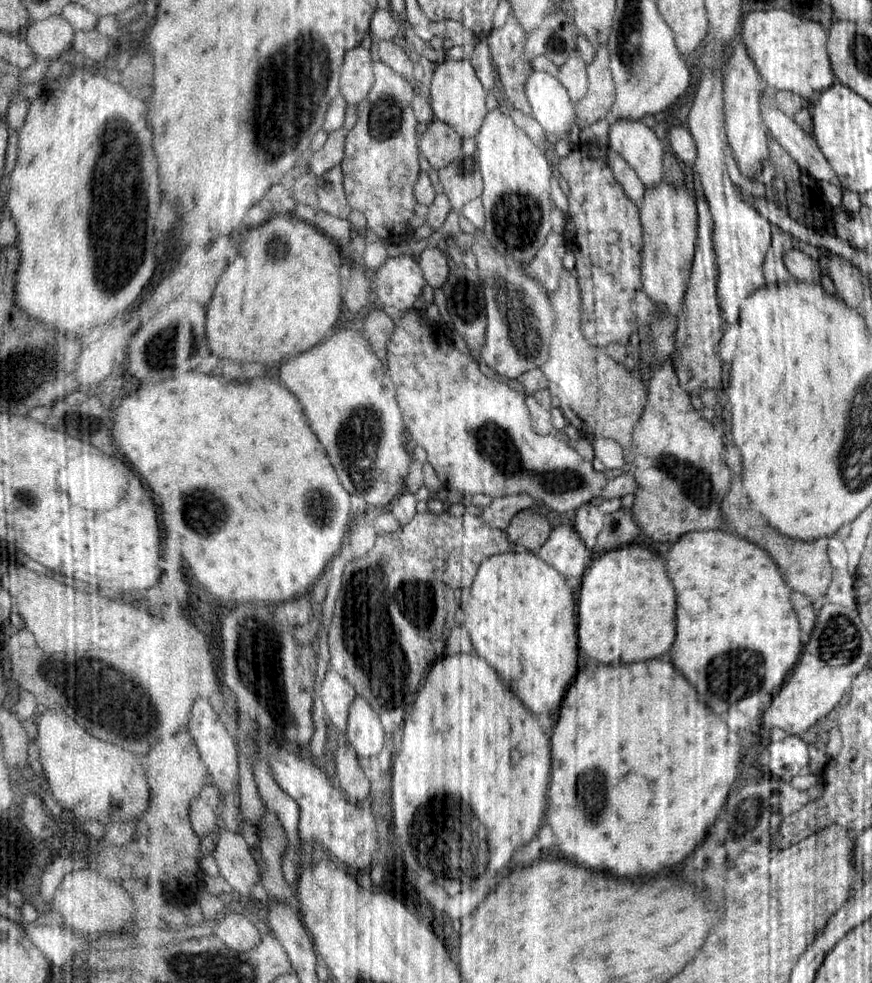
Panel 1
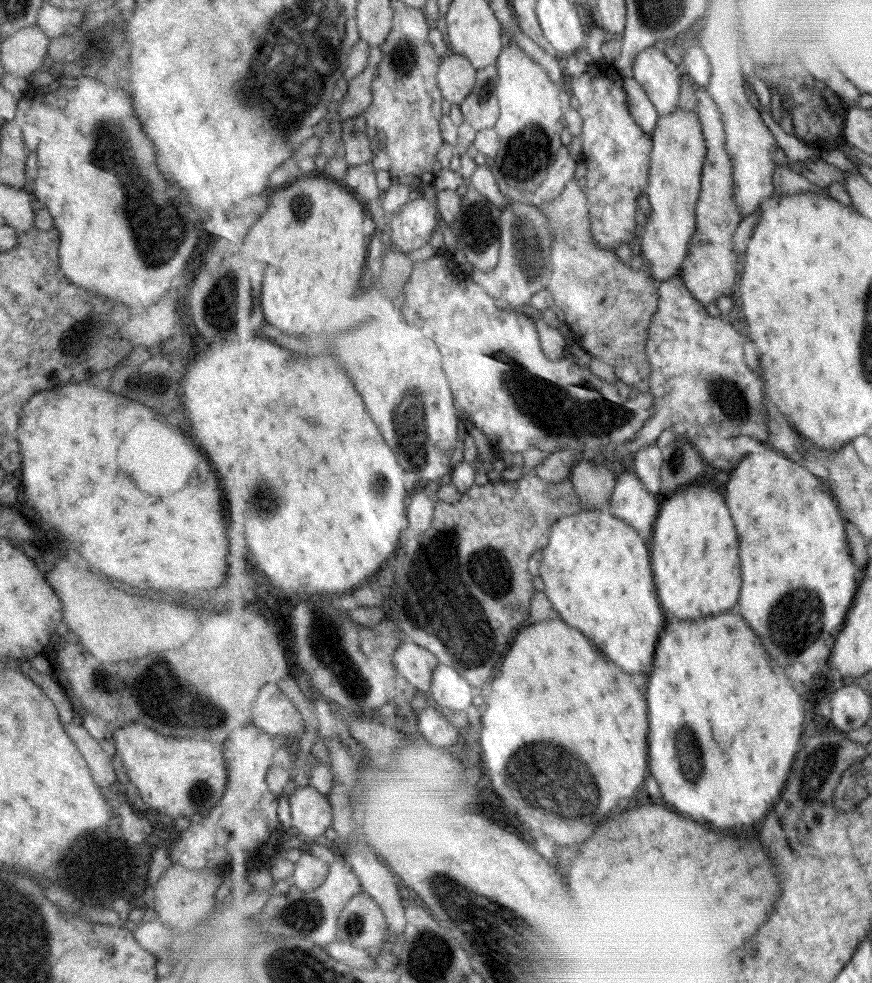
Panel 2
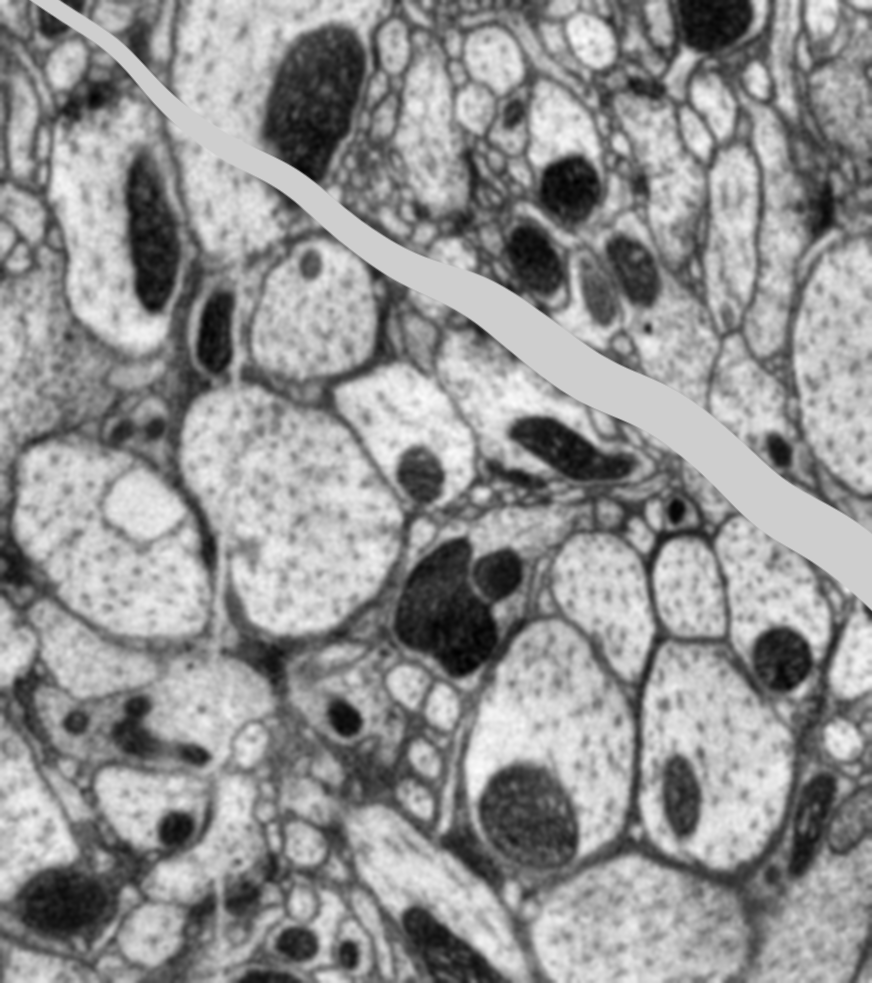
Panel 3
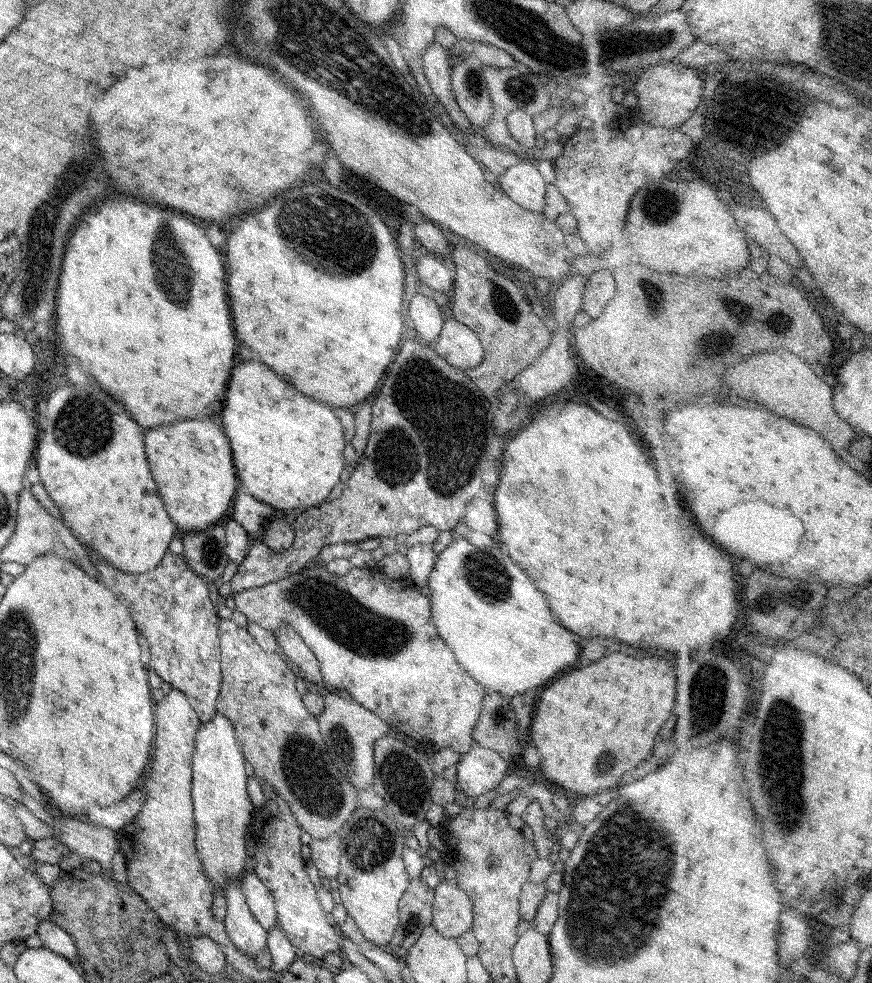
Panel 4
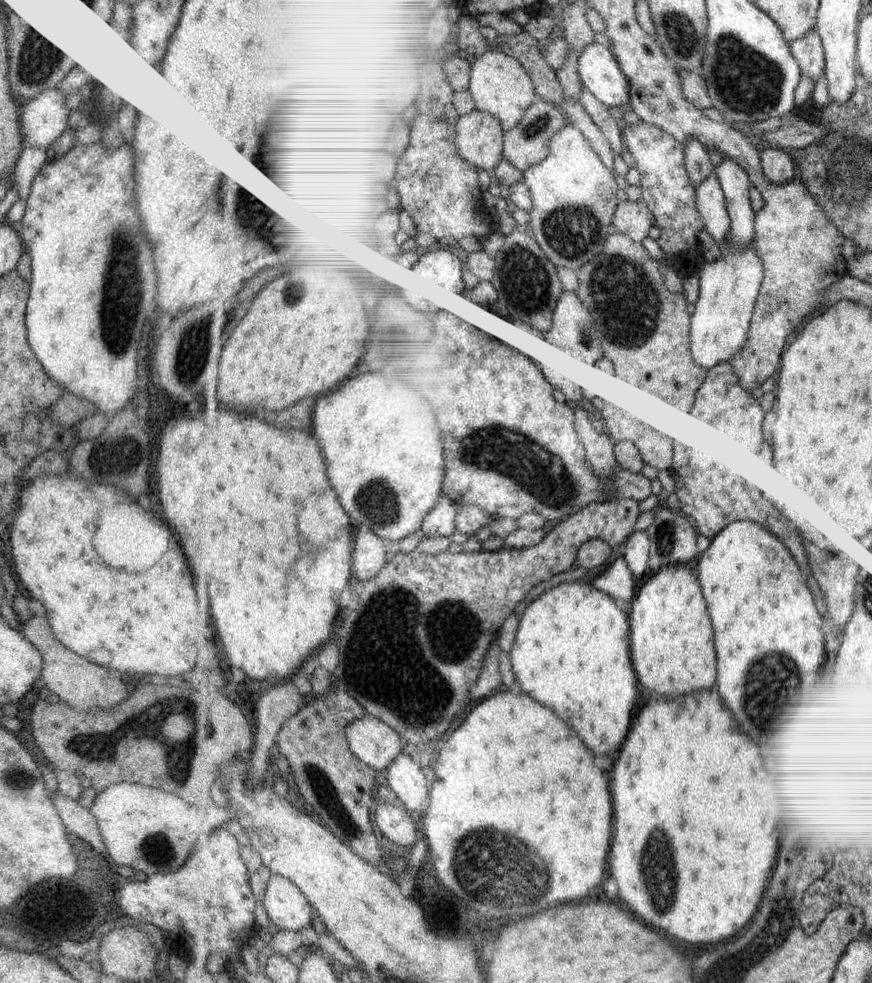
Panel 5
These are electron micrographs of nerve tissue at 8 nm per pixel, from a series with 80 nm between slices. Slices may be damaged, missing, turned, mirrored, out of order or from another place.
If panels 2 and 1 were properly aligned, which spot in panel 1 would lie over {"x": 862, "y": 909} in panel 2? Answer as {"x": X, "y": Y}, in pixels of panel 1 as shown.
{"x": 783, "y": 953}

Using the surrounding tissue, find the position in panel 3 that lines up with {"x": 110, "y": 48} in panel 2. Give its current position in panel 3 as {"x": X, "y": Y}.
{"x": 161, "y": 47}

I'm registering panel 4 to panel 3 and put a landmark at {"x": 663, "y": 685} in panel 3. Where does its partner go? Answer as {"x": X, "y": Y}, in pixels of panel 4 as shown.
{"x": 209, "y": 374}

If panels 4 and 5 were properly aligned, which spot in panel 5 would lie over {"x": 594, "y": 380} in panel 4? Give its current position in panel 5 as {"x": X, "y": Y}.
{"x": 241, "y": 697}

